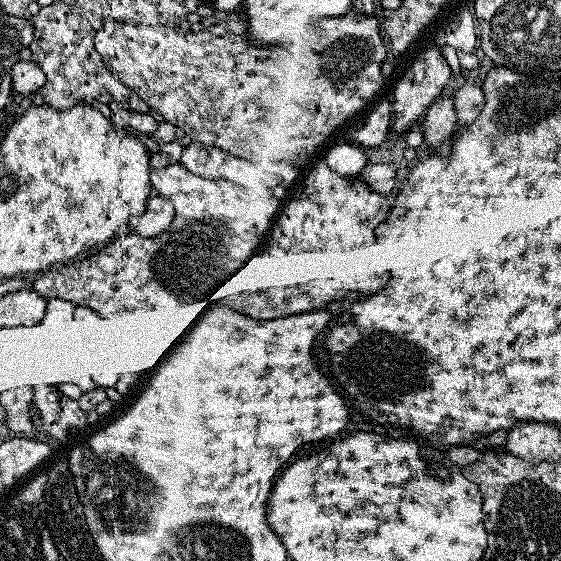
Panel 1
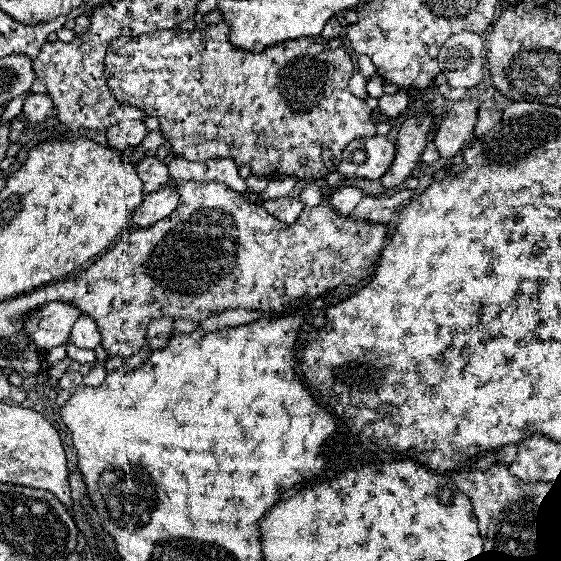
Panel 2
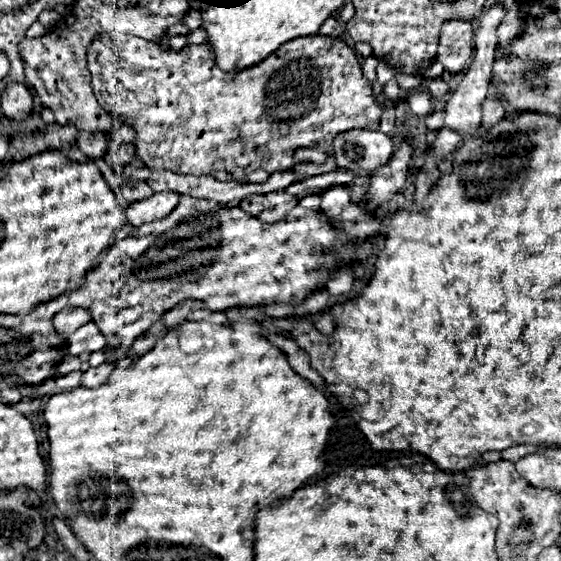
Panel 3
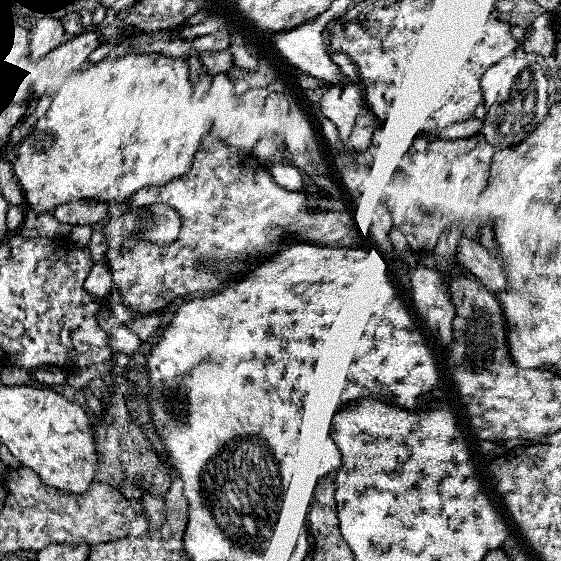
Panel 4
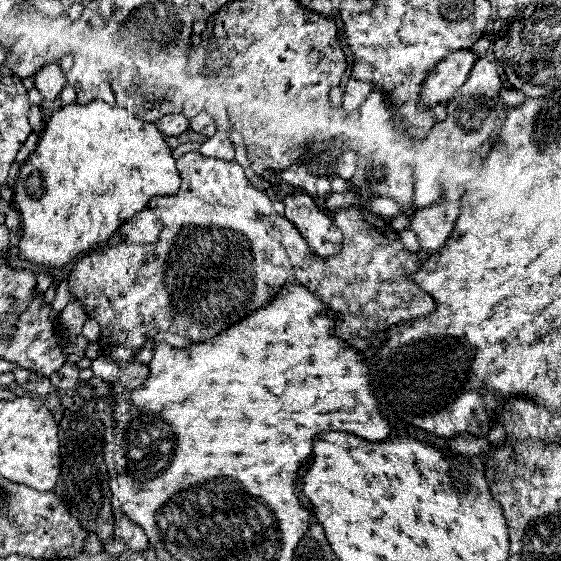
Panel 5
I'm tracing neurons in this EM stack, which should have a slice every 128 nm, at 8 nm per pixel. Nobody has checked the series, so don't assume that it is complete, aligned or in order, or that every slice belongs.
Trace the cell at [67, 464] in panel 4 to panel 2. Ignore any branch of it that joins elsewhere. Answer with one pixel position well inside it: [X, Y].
[14, 445]

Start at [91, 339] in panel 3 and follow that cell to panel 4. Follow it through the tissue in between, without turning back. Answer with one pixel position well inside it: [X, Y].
[100, 284]

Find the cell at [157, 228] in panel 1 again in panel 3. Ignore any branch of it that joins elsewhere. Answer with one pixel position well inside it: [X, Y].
[160, 206]

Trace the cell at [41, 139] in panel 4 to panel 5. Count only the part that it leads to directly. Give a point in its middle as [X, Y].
[96, 167]

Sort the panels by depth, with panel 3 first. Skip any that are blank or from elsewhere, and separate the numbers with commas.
3, 2, 1, 5, 4

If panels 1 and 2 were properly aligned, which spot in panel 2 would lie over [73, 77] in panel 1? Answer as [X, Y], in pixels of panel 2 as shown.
[87, 101]

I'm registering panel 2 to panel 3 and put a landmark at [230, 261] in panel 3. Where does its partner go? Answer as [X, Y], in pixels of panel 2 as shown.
[233, 262]

